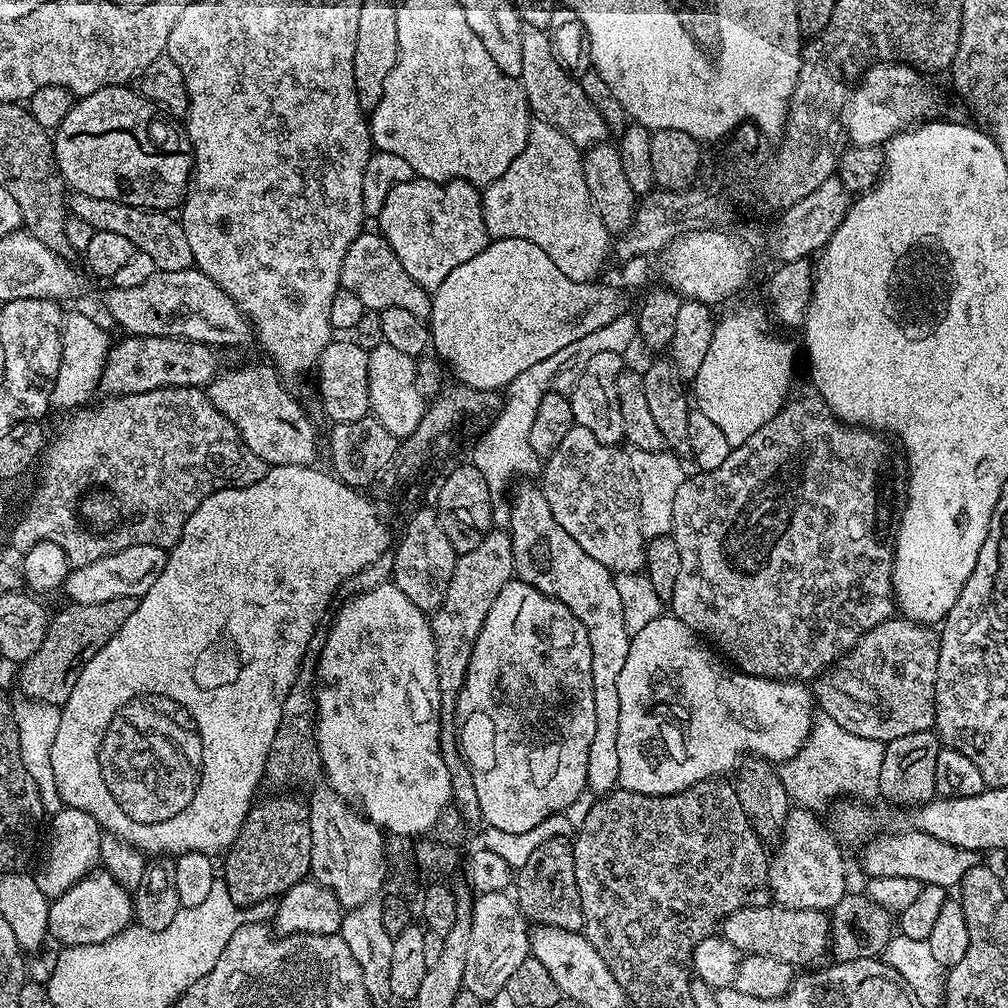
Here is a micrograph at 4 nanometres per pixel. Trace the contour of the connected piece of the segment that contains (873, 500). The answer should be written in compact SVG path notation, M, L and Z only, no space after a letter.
M807 390L801 396L796 394L789 395L784 405L778 410L778 414L774 414L774 418L770 418L768 422L762 426L758 426L758 430L754 430L754 434L750 434L750 438L746 438L746 442L735 445L732 453L726 458L726 462L722 462L722 466L717 466L709 472L697 471L696 476L689 475L682 482L682 486L678 486L678 494L674 494L674 518L672 519L671 537L677 543L679 561L678 580L674 585L674 592L670 599L671 615L678 617L686 626L690 626L690 630L694 630L701 637L707 638L735 667L740 671L750 674L751 676L764 676L767 680L799 680L801 682L815 681L816 677L824 671L825 668L832 667L841 656L848 655L852 647L858 642L858 638L864 632L869 632L874 626L878 626L883 620L893 619L894 616L894 593L892 591L892 553L894 551L894 512L892 516L892 507L896 504L896 499L901 499L902 493L906 488L906 472L900 464L895 460L897 449L894 447L891 439L885 438L881 433L870 428L857 428L855 424L846 424L839 420L830 410L830 406L826 406L826 402L814 390Z

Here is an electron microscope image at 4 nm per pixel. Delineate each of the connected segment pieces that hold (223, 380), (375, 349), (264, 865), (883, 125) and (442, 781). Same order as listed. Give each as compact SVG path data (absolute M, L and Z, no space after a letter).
M265 364L225 367L207 385L210 402L214 402L216 409L234 425L246 446L250 446L250 450L254 450L265 465L311 465L316 456L316 428L307 410L284 389L277 369Z
M376 342L368 348L368 393L370 394L370 412L376 417L390 434L394 434L397 441L407 441L418 430L418 426L424 417L426 397L416 385L417 361L410 354L402 354L394 346L383 342Z
M272 794L269 800L253 803L238 838L223 853L222 879L238 907L275 901L311 873L310 810L307 799L296 796Z
M876 62L870 68L849 91L842 113L843 131L853 145L883 146L896 133L919 126L937 115L936 96L920 81L921 75L914 68L903 62Z
M385 582L374 586L365 592L357 592L340 608L340 613L336 616L336 621L332 624L332 629L328 632L328 637L324 640L320 652L316 656L316 750L320 753L320 767L323 775L326 777L327 787L334 789L342 799L349 802L354 801L355 807L362 810L364 819L376 825L377 828L385 833L393 832L396 836L420 836L423 832L431 833L436 827L438 818L442 814L442 810L446 810L452 804L452 791L450 790L450 774L446 774L446 762L442 762L442 754L440 753L440 691L438 690L438 666L436 665L436 647L434 646L434 634L432 633L431 619L422 611L418 610L418 606L414 606L414 602L410 602L410 598L406 598L406 594L402 594L402 590L398 590L398 586L394 582Z

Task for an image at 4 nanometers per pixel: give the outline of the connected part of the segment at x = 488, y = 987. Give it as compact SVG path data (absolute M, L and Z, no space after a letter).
M507 891L482 892L472 901L470 946L466 950L466 974L463 991L474 994L481 1002L488 1002L508 987L510 978L522 962L530 959L529 921L525 920L515 899Z

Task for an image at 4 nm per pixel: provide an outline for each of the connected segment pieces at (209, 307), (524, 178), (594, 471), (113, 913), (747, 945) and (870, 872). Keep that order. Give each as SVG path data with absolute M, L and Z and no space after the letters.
M193 266L186 270L174 270L173 272L157 271L142 286L130 286L129 288L112 288L104 304L112 315L116 324L121 324L123 330L130 336L174 336L178 340L196 340L199 344L244 344L254 336L252 324L245 316L244 311L229 298L211 280L202 274L200 269Z
M533 119L522 154L518 154L518 158L510 162L506 174L502 174L483 189L482 203L489 237L529 239L544 250L558 269L572 280L595 281L600 276L604 259L609 259L610 234L606 226L602 226L602 218L598 218L598 210L594 210L590 202L581 149L570 142L570 138L562 134L562 130L550 126L542 119Z
M573 426L558 442L558 450L547 457L542 464L542 487L546 502L550 502L550 510L554 518L594 558L594 562L602 562L613 574L636 574L645 567L646 537L640 529L640 505L636 499L636 480L628 465L628 456L620 453L619 447L598 442L590 430Z
M103 870L93 871L74 886L50 903L48 931L51 939L58 940L58 944L65 947L74 945L97 945L98 942L108 941L120 931L131 925L133 921L131 895L124 888L118 887L111 875Z
M770 902L757 908L743 908L724 919L722 939L730 942L742 954L778 958L793 966L812 964L830 948L830 920L823 911L814 908L781 908Z
M907 830L908 832L884 832L881 836L873 835L863 845L864 853L860 856L860 864L864 867L865 877L881 876L914 878L923 885L942 886L945 890L955 889L962 882L968 870L977 867L977 853L950 846L950 842L942 842L925 832Z

